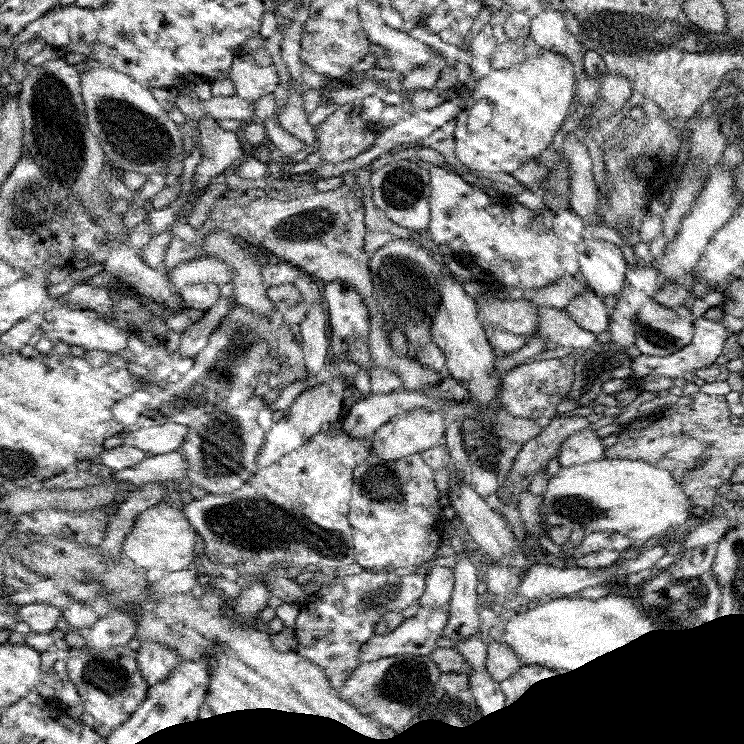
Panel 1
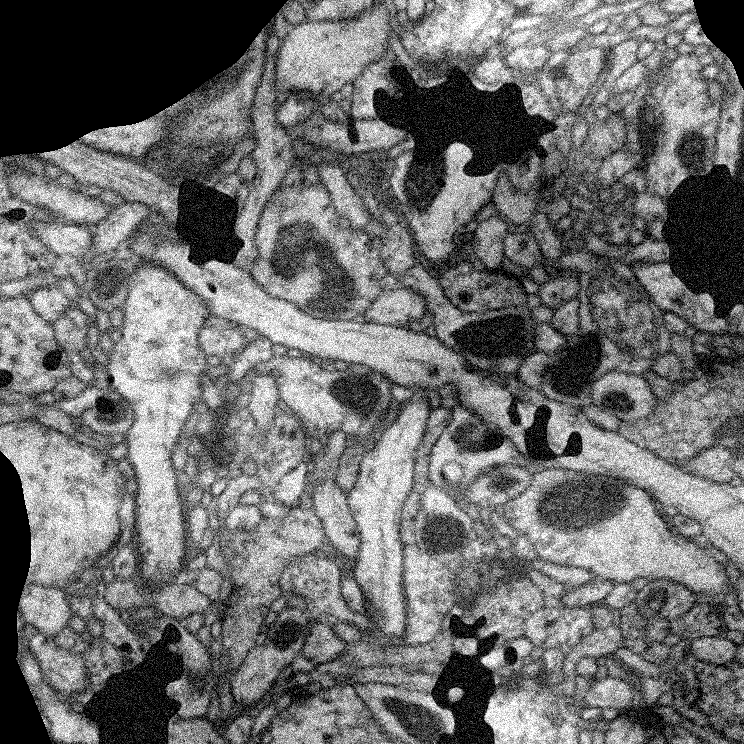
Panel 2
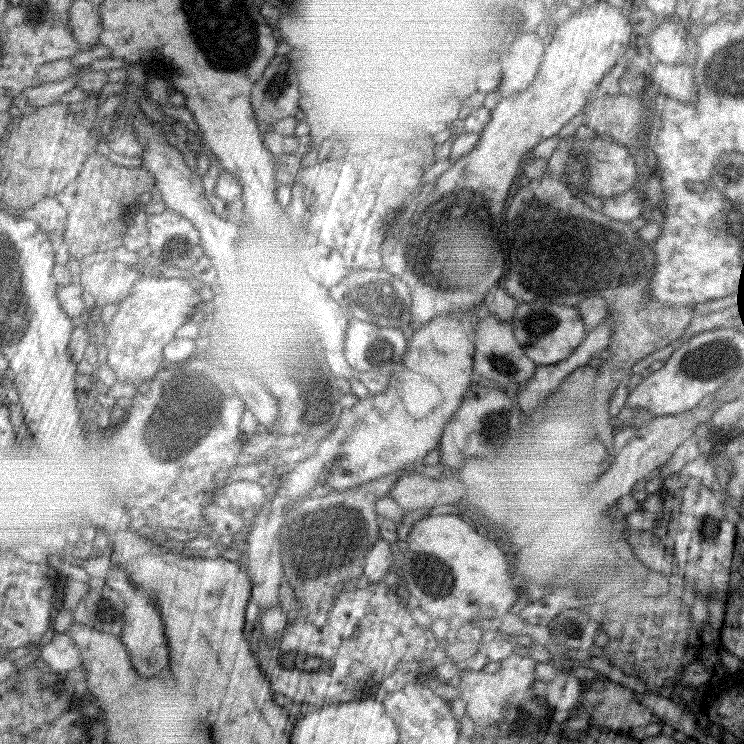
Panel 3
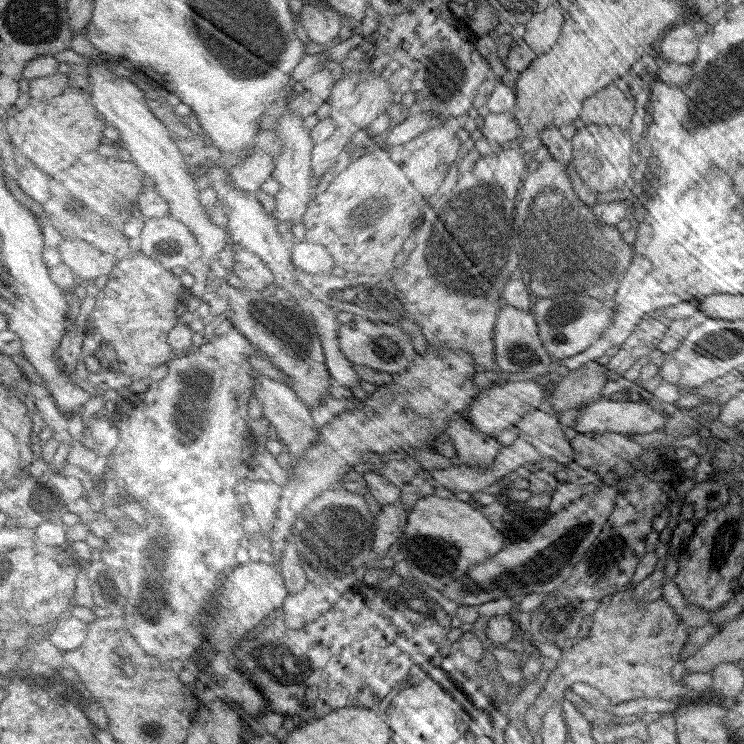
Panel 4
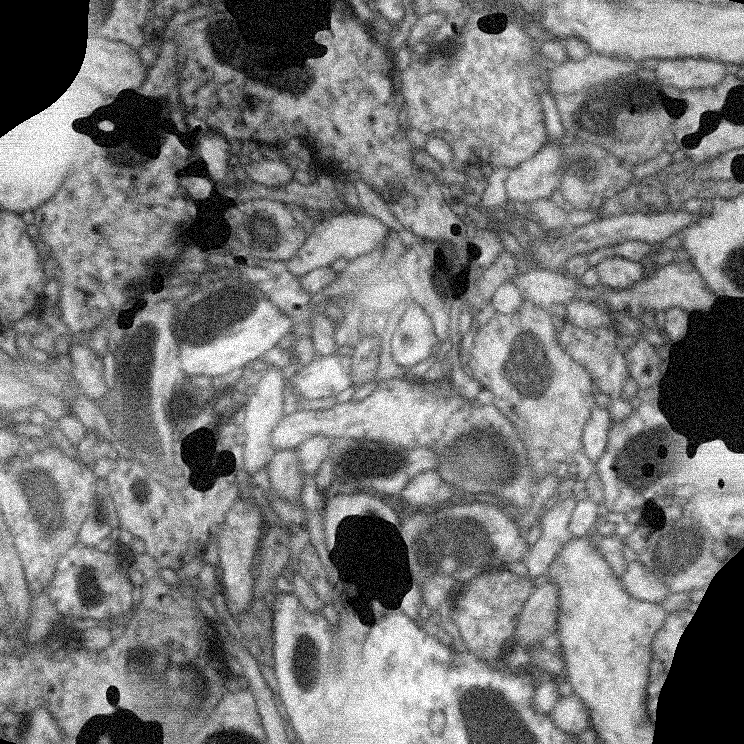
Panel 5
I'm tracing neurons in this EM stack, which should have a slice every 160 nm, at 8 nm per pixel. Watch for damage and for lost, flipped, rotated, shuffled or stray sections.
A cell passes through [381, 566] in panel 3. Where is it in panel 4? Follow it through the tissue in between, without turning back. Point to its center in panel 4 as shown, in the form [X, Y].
[390, 525]

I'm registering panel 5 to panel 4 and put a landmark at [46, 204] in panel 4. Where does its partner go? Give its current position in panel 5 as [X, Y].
[631, 77]

